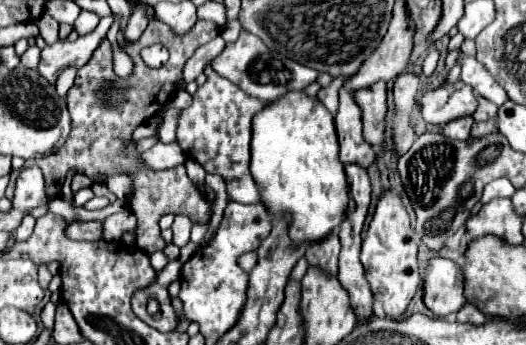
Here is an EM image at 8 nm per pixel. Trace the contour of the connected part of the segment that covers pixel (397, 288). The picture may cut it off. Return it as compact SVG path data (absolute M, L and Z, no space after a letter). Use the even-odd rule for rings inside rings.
M385 190L379 196L375 214L369 222L363 248L361 248L361 262L365 266L365 278L369 280L373 298L383 304L387 318L401 318L421 284L419 264L417 264L417 236L411 228L409 214L401 202L401 198Z

